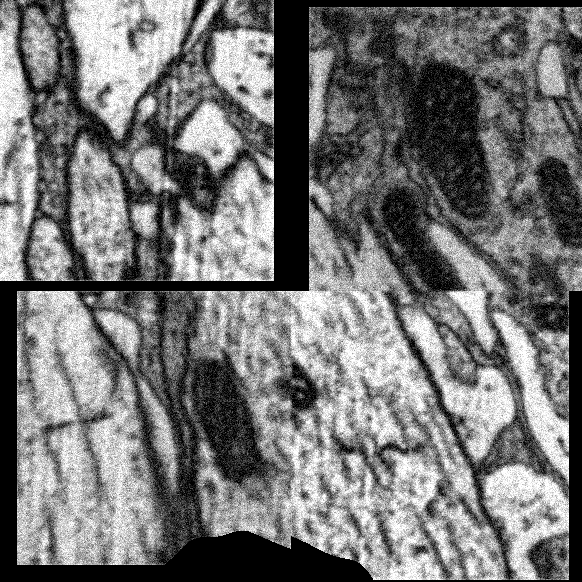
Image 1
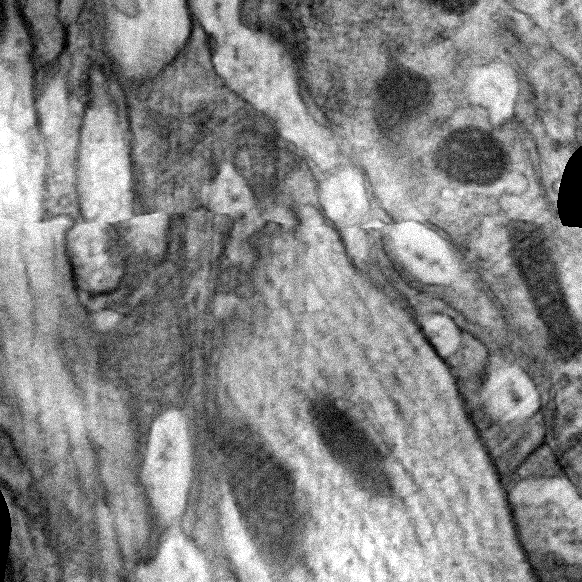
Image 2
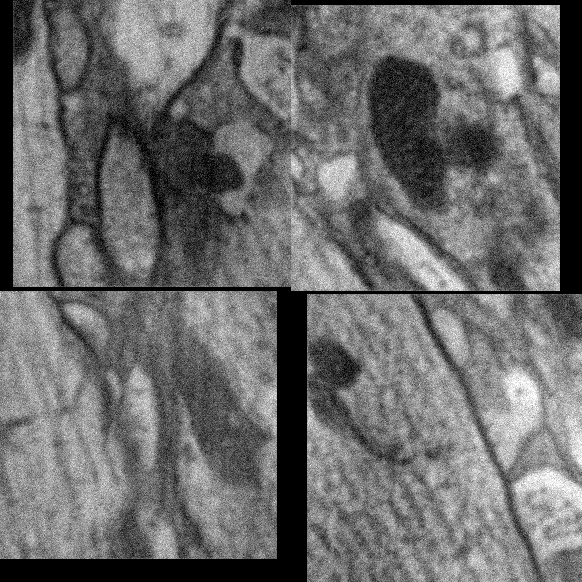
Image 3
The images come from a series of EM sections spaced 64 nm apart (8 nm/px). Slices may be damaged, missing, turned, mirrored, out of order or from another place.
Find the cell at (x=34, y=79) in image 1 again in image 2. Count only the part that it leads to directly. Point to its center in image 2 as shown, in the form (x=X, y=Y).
(x=41, y=14)

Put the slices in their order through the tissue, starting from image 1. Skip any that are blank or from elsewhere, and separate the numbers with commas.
1, 3, 2

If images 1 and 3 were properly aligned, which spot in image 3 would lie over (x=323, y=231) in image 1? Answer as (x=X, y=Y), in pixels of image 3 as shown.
(x=292, y=199)

